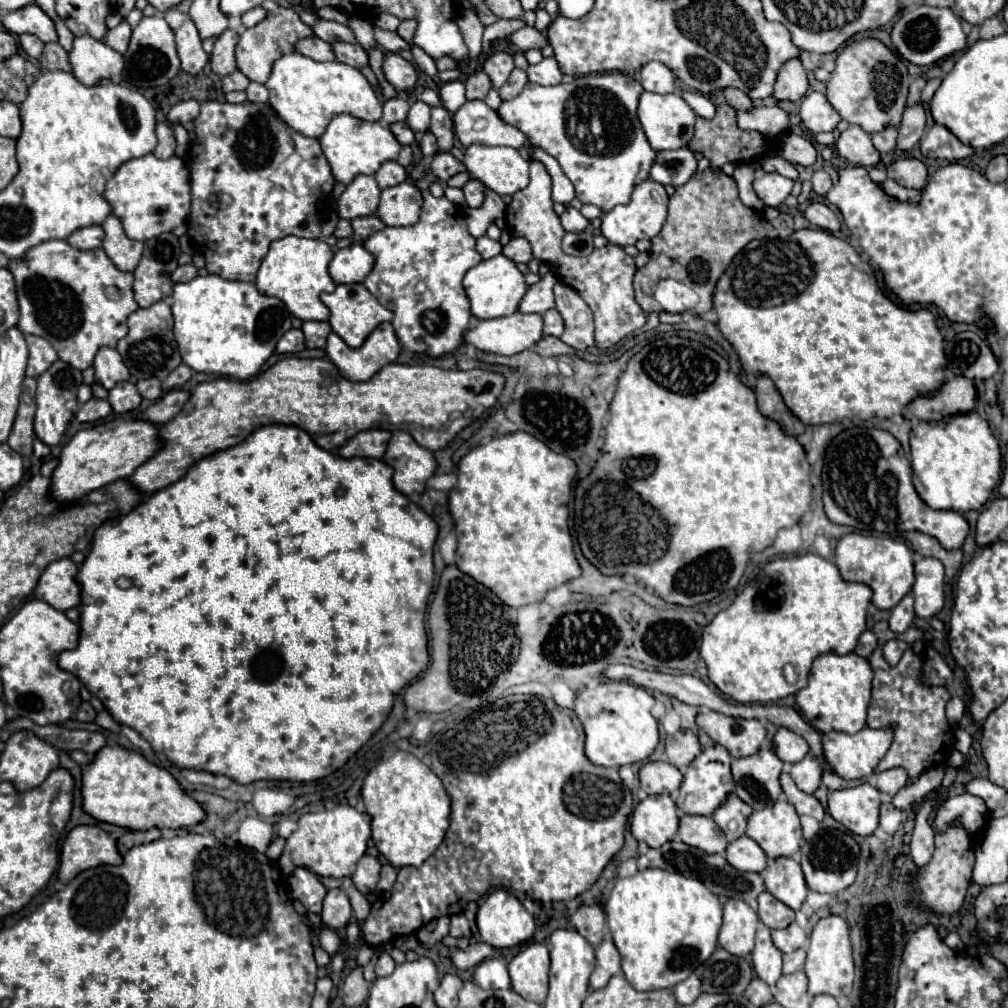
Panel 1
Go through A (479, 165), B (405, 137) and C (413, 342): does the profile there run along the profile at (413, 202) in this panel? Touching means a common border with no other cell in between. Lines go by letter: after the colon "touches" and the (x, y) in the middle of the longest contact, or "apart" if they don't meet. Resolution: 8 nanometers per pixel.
A: apart
B: apart
C: touches (418, 214)

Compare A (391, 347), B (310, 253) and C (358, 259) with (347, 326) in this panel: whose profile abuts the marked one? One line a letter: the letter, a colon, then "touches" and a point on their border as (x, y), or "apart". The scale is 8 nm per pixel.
A: touches (363, 341)
B: touches (324, 303)
C: touches (350, 283)

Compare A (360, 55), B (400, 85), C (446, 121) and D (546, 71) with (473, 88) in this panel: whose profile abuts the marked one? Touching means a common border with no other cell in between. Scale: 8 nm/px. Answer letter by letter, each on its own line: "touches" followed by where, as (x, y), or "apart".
A: apart
B: apart
C: apart
D: apart

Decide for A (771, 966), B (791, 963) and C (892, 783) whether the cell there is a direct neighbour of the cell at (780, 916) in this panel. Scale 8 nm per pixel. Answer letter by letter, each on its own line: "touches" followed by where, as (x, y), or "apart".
A: touches (766, 925)
B: apart
C: apart

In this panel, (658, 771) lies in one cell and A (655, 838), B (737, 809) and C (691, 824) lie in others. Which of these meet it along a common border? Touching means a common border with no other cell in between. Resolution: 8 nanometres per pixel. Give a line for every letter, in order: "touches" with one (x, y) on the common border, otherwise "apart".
A: touches (659, 793)
B: apart
C: apart

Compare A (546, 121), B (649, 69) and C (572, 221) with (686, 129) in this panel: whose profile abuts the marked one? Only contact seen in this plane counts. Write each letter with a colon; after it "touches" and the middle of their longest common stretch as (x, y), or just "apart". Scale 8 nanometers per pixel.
A: touches (641, 125)
B: touches (659, 93)
C: apart

